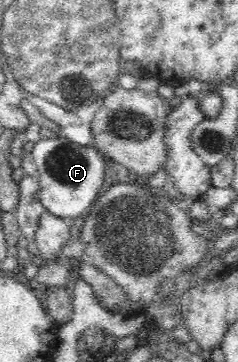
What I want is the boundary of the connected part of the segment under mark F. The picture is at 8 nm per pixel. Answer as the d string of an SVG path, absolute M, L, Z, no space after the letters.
M61 135L55 139L39 140L29 155L36 165L40 186L36 201L54 216L67 221L84 216L98 198L106 176L106 162L102 154L92 145L79 146Z

